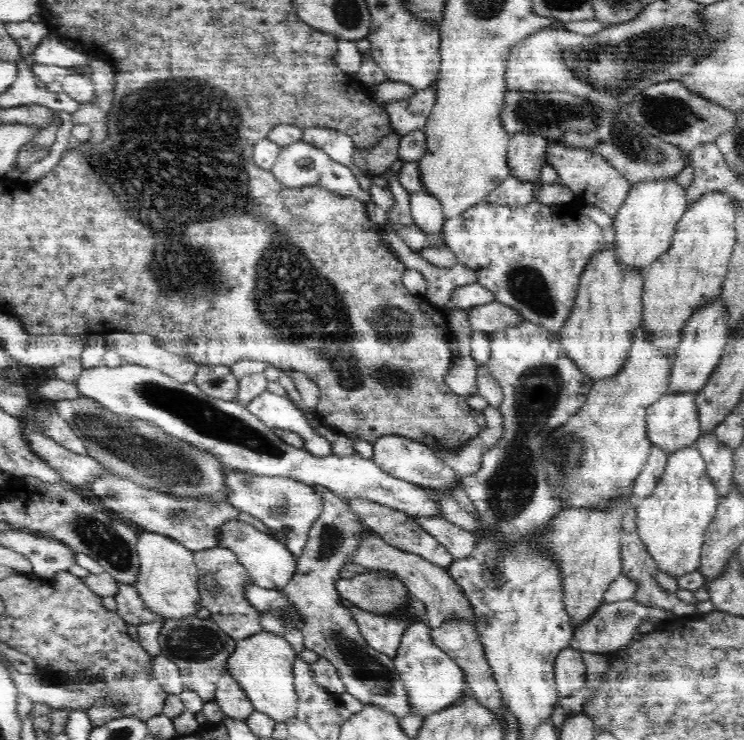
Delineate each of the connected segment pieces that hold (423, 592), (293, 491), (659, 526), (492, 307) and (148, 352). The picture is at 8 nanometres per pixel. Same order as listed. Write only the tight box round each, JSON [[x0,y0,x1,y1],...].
[[352,529,474,629],[224,467,323,562],[634,446,721,578],[468,300,523,334],[104,331,202,383]]

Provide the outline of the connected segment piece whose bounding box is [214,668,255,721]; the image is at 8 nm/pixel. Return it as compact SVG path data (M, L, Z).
M226 668L218 679L214 700L219 704L225 717L233 720L246 721L246 718L255 712L252 701L248 700L244 689Z

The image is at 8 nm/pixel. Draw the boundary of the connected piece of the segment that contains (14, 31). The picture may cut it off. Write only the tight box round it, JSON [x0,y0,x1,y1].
[5,20,52,59]

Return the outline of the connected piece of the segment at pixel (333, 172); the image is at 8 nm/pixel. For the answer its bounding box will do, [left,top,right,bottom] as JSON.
[271,140,370,203]

